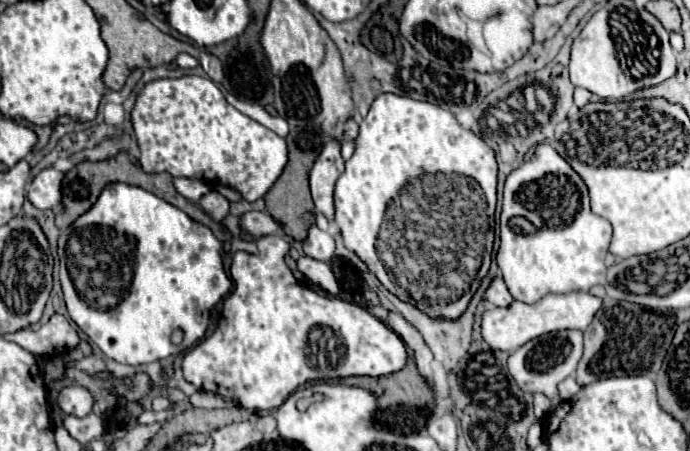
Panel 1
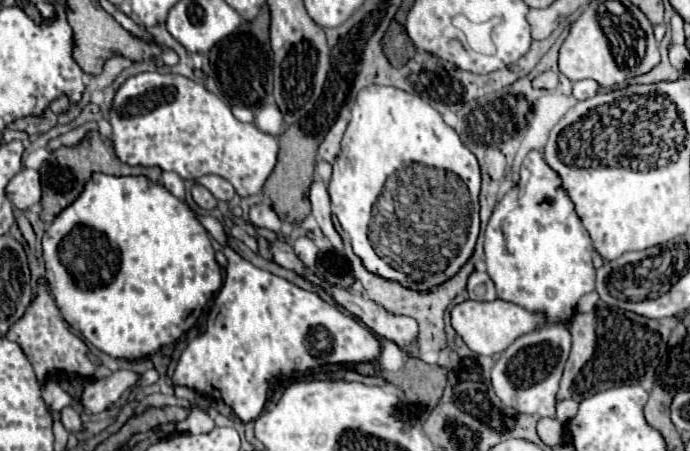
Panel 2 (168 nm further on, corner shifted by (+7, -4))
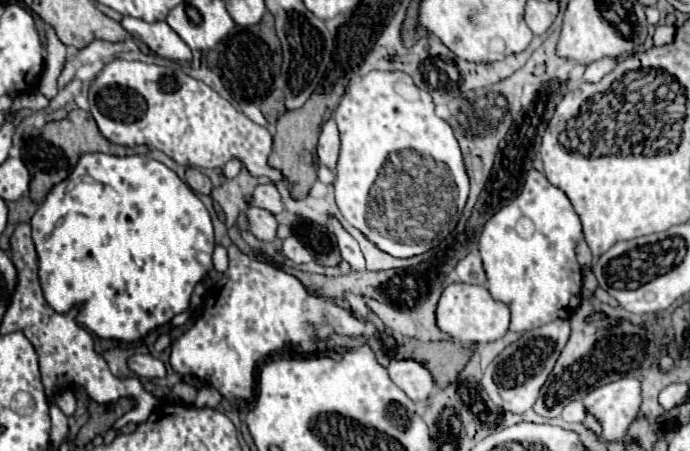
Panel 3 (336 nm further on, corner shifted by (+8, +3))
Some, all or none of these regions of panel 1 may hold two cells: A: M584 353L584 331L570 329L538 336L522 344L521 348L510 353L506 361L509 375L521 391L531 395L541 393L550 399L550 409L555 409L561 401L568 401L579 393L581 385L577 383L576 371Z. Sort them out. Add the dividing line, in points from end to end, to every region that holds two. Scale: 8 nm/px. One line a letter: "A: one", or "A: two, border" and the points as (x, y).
A: two, border (574, 376), (572, 374), (566, 377), (557, 386), (557, 392), (561, 400)

